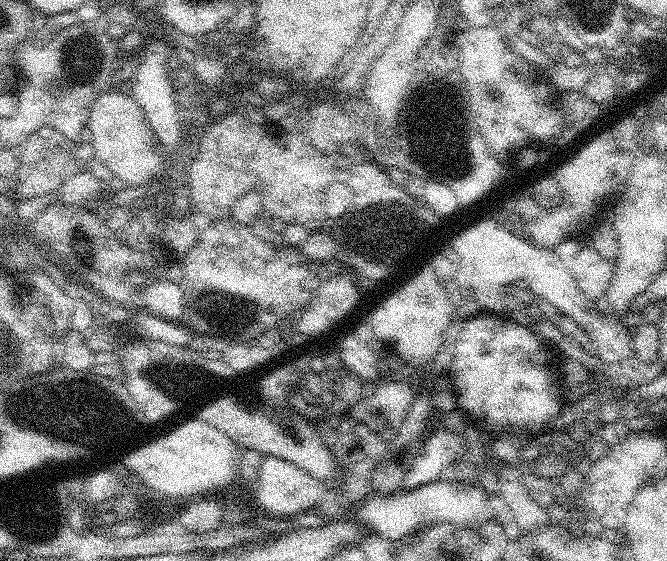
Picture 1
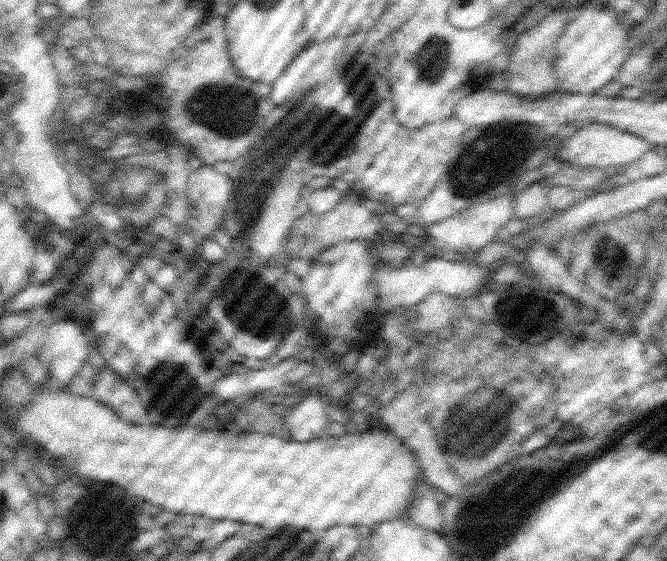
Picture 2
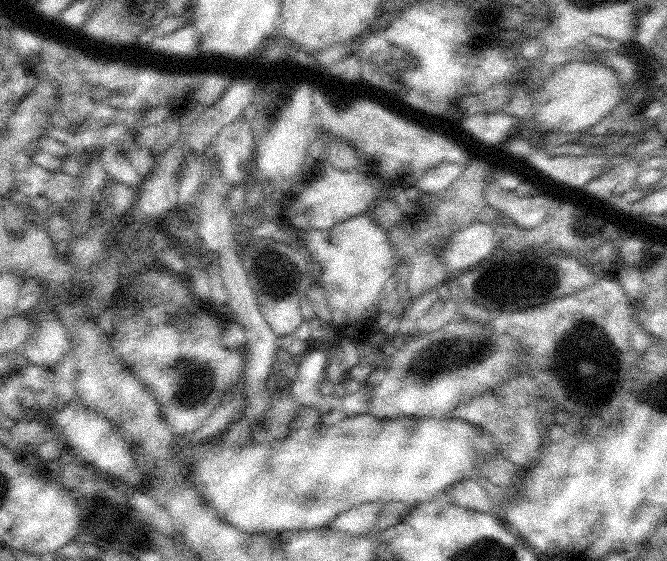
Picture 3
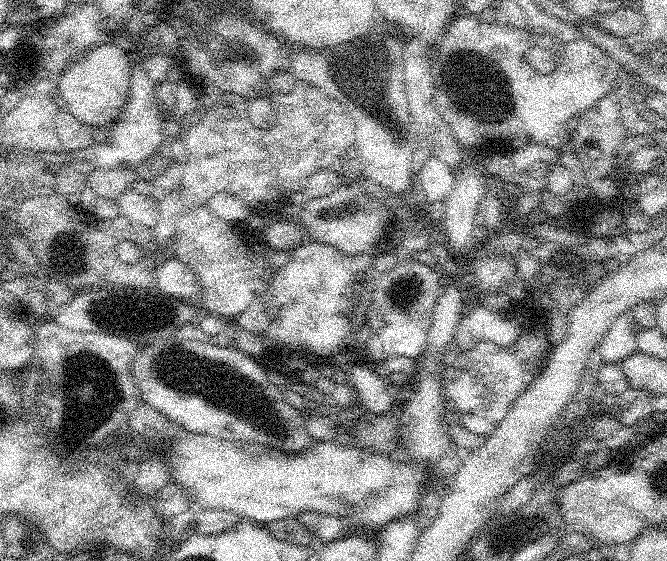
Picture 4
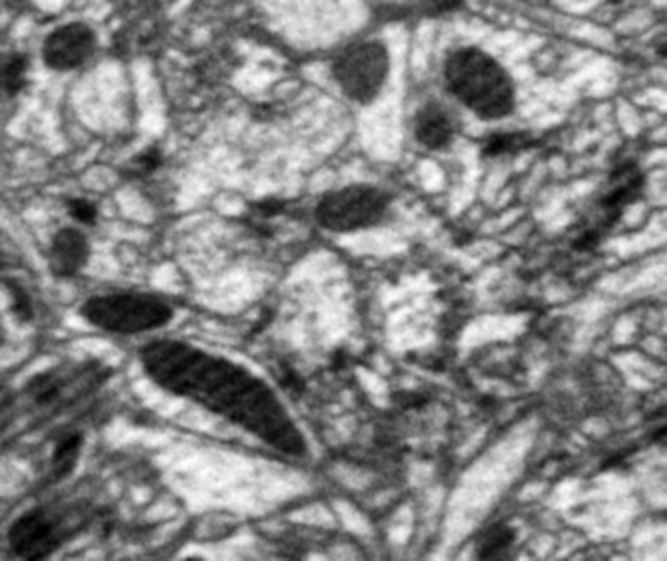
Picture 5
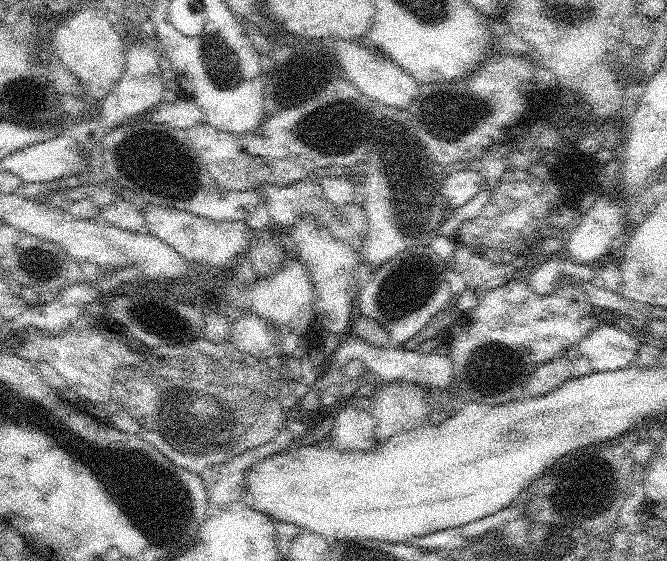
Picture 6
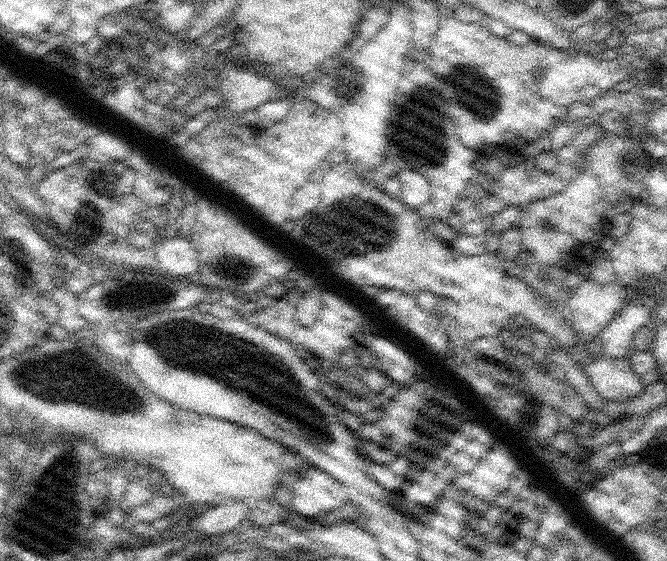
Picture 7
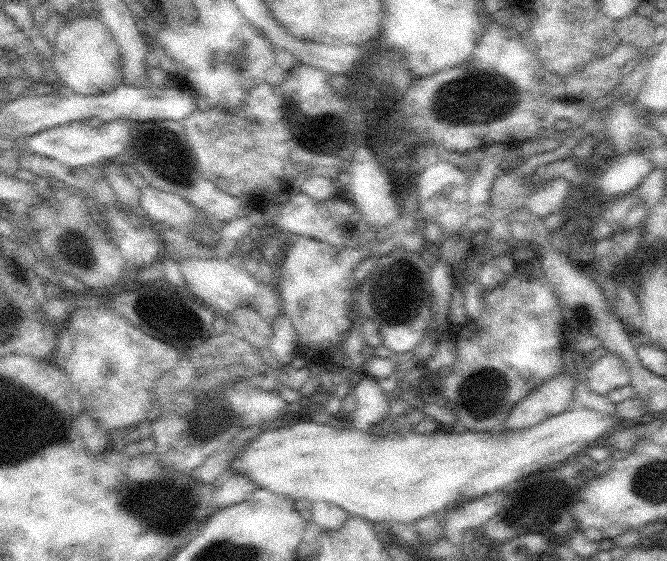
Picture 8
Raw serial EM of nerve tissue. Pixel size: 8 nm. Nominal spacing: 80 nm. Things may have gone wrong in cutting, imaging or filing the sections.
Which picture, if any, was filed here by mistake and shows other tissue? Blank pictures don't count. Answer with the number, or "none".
none

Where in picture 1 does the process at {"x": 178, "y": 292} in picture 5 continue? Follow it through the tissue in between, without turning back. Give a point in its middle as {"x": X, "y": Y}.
{"x": 165, "y": 299}

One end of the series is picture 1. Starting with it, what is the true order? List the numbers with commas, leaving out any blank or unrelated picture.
1, 7, 5, 4, 3, 8, 2, 6

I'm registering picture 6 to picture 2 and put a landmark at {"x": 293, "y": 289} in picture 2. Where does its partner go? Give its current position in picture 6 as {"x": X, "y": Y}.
{"x": 371, "y": 275}

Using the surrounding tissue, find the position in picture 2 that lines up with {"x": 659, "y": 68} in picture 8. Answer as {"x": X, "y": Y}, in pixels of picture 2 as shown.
{"x": 44, "y": 68}

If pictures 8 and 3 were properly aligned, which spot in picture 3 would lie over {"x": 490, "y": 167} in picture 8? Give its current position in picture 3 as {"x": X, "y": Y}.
{"x": 182, "y": 136}

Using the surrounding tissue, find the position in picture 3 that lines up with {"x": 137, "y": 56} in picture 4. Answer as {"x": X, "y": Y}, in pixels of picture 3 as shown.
{"x": 524, "y": 80}

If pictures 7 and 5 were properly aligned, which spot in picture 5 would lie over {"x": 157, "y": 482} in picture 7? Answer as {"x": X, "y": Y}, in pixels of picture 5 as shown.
{"x": 146, "y": 495}

